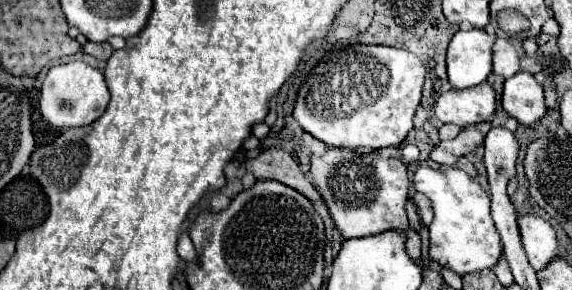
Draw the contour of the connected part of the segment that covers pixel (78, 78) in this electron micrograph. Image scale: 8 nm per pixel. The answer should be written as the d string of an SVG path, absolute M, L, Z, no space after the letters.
M69 61L63 65L55 65L49 69L47 77L43 79L41 87L41 99L39 99L39 109L41 115L59 129L69 129L69 127L83 127L93 121L97 121L109 103L109 89L105 85L103 73L85 61Z

